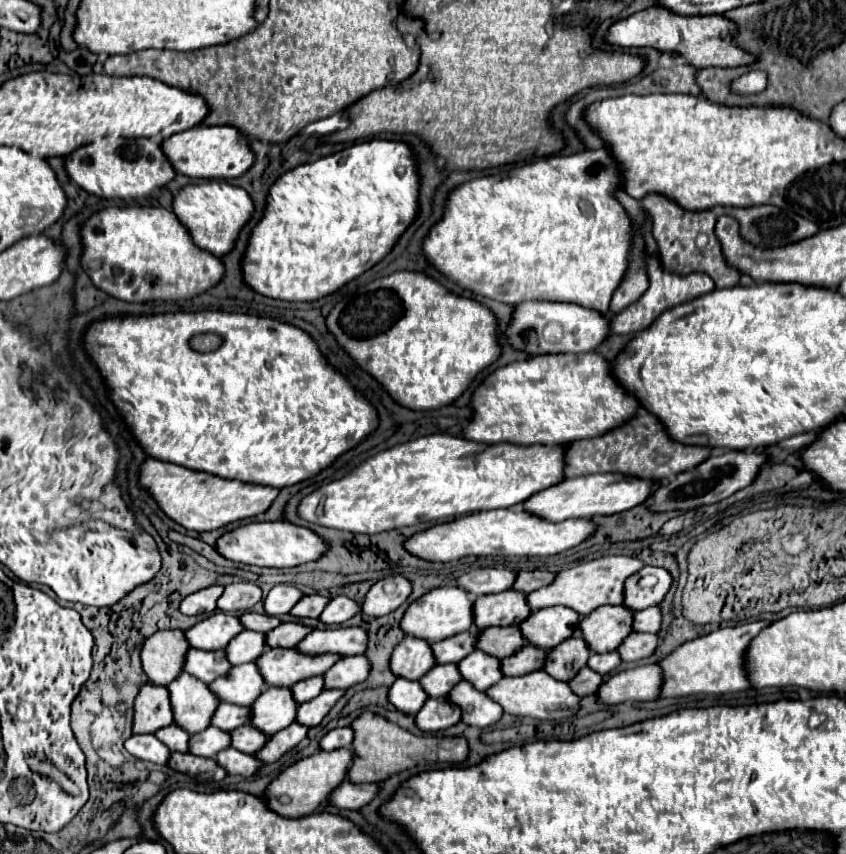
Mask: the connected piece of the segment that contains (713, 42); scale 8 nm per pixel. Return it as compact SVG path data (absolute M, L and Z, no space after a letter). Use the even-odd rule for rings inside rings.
M647 8L609 26L605 42L621 48L655 48L659 52L675 52L695 68L747 66L751 56L733 46L731 34L735 34L735 24L723 16L677 16L665 8Z

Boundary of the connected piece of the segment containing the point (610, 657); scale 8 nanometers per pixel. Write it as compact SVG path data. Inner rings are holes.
M593 652L593 654L589 656L589 662L587 662L587 666L589 666L591 670L595 670L597 674L601 674L601 676L613 672L619 664L621 664L621 658L619 658L617 652L607 652L607 654L595 654L595 652Z

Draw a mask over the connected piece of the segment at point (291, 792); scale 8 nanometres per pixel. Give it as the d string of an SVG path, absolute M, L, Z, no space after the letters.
M337 748L331 752L317 752L313 756L301 758L289 768L285 768L263 792L267 806L285 818L301 818L317 810L321 802L327 802L331 790L339 786L341 780L347 776L347 768L351 766L353 752L347 748Z

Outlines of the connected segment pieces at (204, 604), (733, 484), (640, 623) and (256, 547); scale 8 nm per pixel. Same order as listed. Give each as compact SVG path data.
M209 586L199 592L189 594L183 598L179 610L185 616L197 616L197 614L211 614L217 608L217 600L223 594L223 586Z
M729 450L725 454L709 456L705 462L701 462L693 470L685 470L683 474L677 474L677 478L673 478L669 484L657 486L645 502L649 504L651 512L695 510L695 508L705 506L705 504L715 504L715 502L729 498L737 490L749 486L755 480L755 476L763 464L765 464L765 454L761 454L761 452Z
M649 606L645 610L633 612L633 628L637 632L653 632L657 634L661 626L661 610L657 606Z
M277 520L277 522L251 522L245 526L237 526L235 530L225 532L217 540L215 550L231 562L271 566L271 568L291 568L291 566L299 566L299 564L319 558L319 554L323 554L327 546L323 546L323 540L311 530Z

